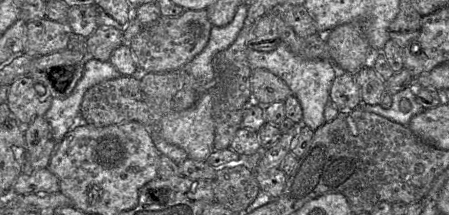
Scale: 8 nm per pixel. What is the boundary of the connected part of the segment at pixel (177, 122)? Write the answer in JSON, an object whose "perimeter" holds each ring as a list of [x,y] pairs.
{"perimeter":[[[203,93],[188,109],[163,117],[156,130],[165,141],[185,150],[188,158],[206,161],[215,150],[211,93]]]}

